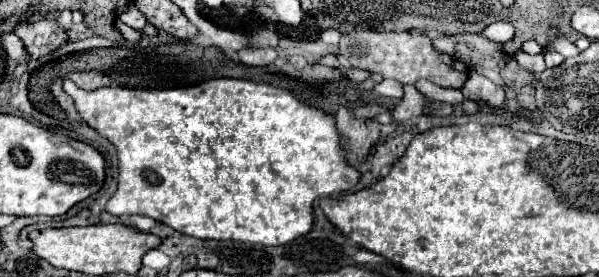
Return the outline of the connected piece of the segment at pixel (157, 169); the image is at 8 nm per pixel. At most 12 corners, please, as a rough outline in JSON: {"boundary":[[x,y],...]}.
{"boundary":[[80,90],[114,216],[288,244],[350,190],[336,118],[290,90]]}

